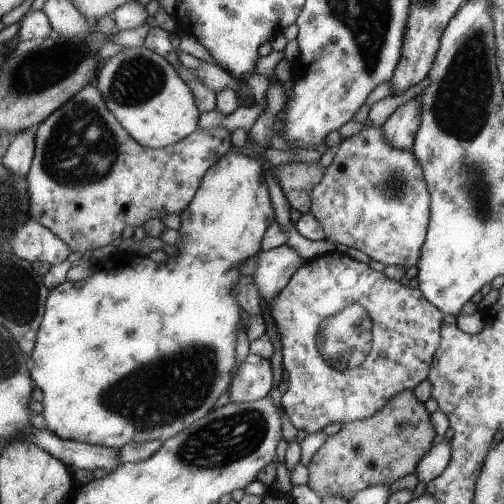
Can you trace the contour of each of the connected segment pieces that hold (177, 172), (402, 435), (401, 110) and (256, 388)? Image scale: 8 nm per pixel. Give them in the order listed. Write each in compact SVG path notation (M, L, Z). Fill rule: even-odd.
M89 82L83 84L81 90L75 92L69 100L65 100L60 108L53 110L37 125L35 132L35 155L25 176L29 219L47 228L71 252L80 254L115 244L125 226L134 229L143 226L149 218L159 219L166 214L180 213L189 205L209 166L216 164L231 147L229 130L200 126L176 144L159 149L140 146L107 110L97 86L93 87Z
M403 390L391 396L372 416L343 422L337 433L327 436L305 466L307 487L320 499L323 496L345 499L367 486L390 485L415 471L417 462L431 448L435 434L424 404L417 401L412 391Z
M417 96L405 100L402 106L397 106L385 123L380 127L385 142L393 148L407 150L415 140L422 117L422 104Z
M249 353L238 364L229 386L229 401L247 403L268 395L273 386L270 362L267 358Z

